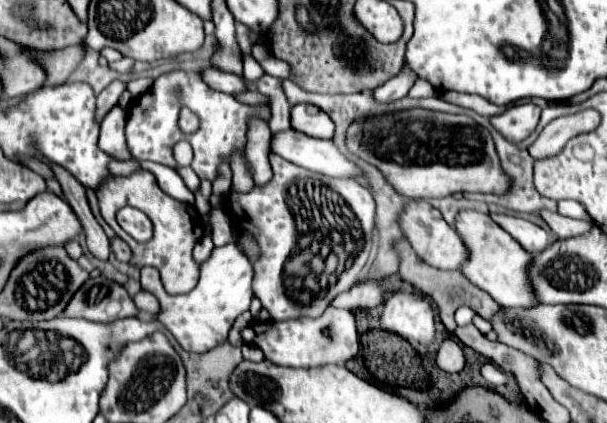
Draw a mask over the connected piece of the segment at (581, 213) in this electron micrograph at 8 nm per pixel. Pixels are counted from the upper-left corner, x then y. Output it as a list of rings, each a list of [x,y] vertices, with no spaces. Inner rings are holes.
[[[561,200],[557,204],[557,212],[563,214],[563,216],[569,216],[569,218],[579,218],[579,220],[589,220],[589,216],[585,214],[585,208],[575,202],[575,200]]]

